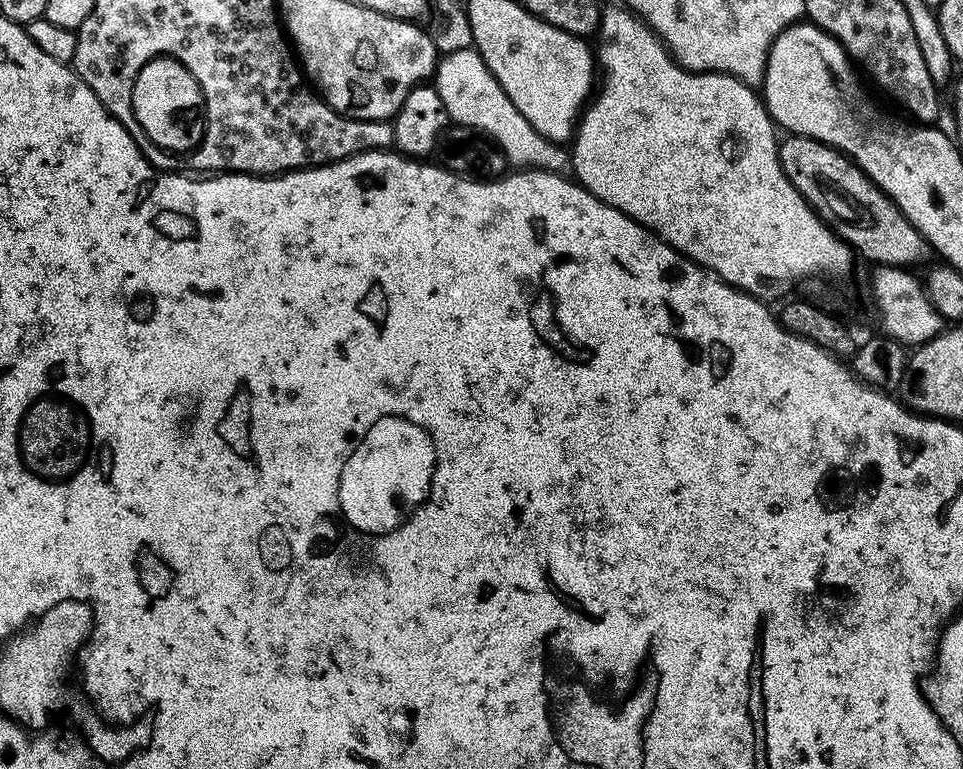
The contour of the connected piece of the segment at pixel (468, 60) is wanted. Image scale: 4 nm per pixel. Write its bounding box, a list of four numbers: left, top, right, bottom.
[434,48,569,174]

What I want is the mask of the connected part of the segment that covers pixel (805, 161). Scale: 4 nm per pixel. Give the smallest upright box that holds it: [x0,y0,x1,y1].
[778,135,930,268]

